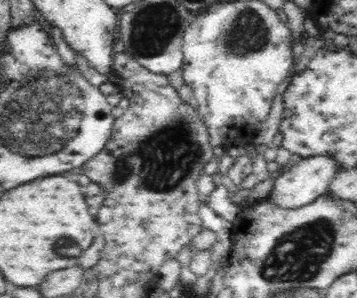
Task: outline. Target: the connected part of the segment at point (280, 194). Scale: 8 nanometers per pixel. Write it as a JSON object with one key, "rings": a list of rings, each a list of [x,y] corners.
{"rings":[[[317,155],[302,158],[289,171],[273,177],[273,188],[265,200],[283,209],[295,209],[325,195],[340,167],[334,157]]]}

